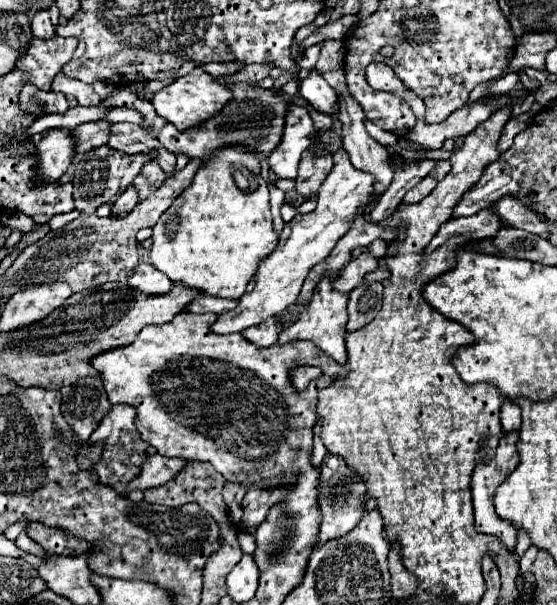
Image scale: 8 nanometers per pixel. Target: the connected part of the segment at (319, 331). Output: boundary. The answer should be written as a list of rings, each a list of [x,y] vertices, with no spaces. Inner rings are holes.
[[[324,277],[312,295],[310,305],[304,309],[304,313],[294,321],[294,325],[286,327],[284,331],[280,331],[278,342],[293,341],[293,339],[310,339],[318,349],[322,349],[330,359],[334,359],[338,365],[346,365],[346,321],[348,321],[348,313],[346,313],[346,301],[348,297],[344,293],[338,293],[330,287],[330,277]]]

